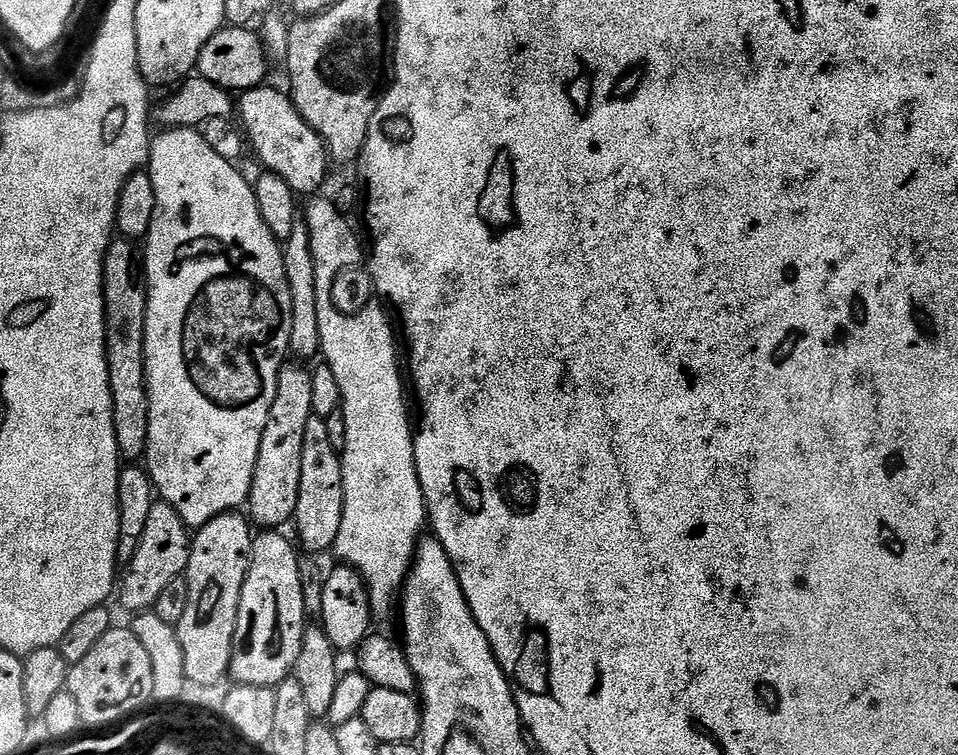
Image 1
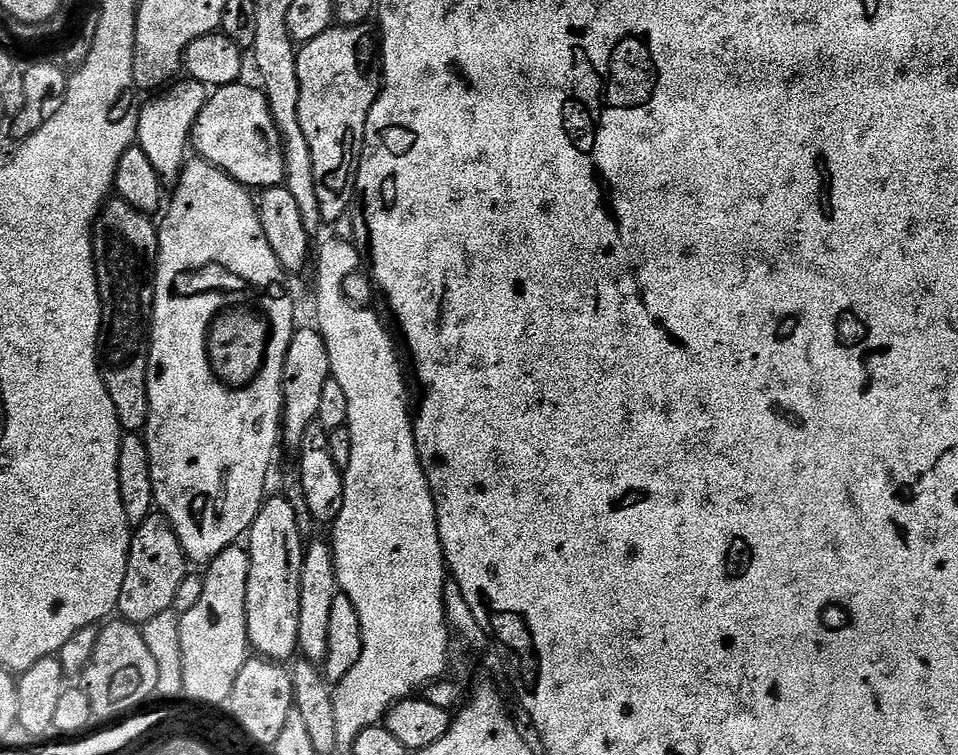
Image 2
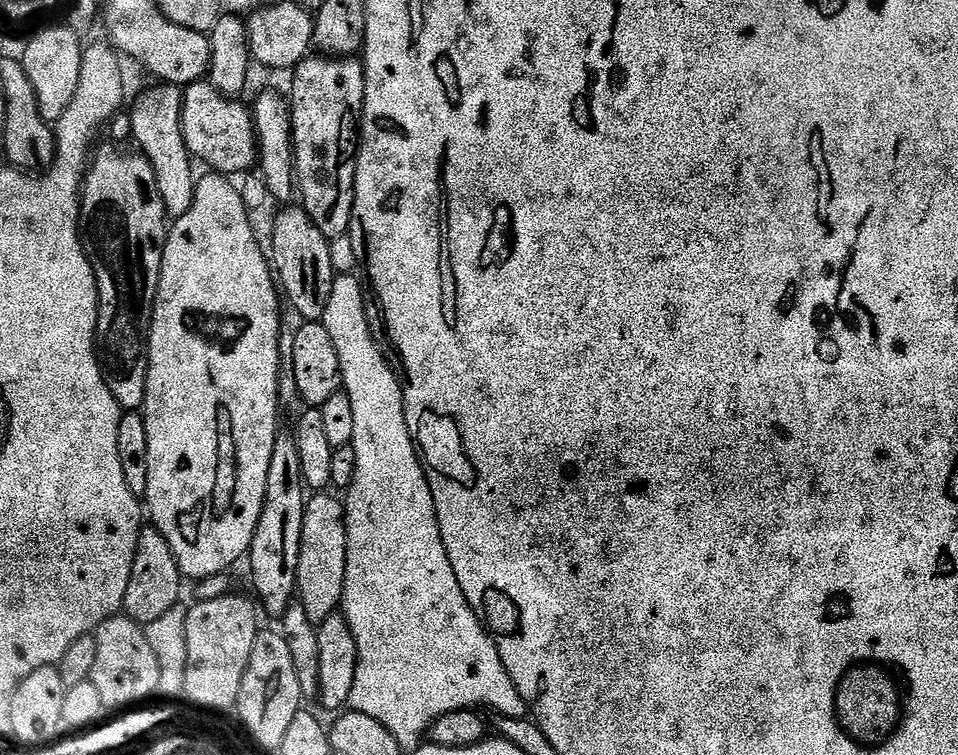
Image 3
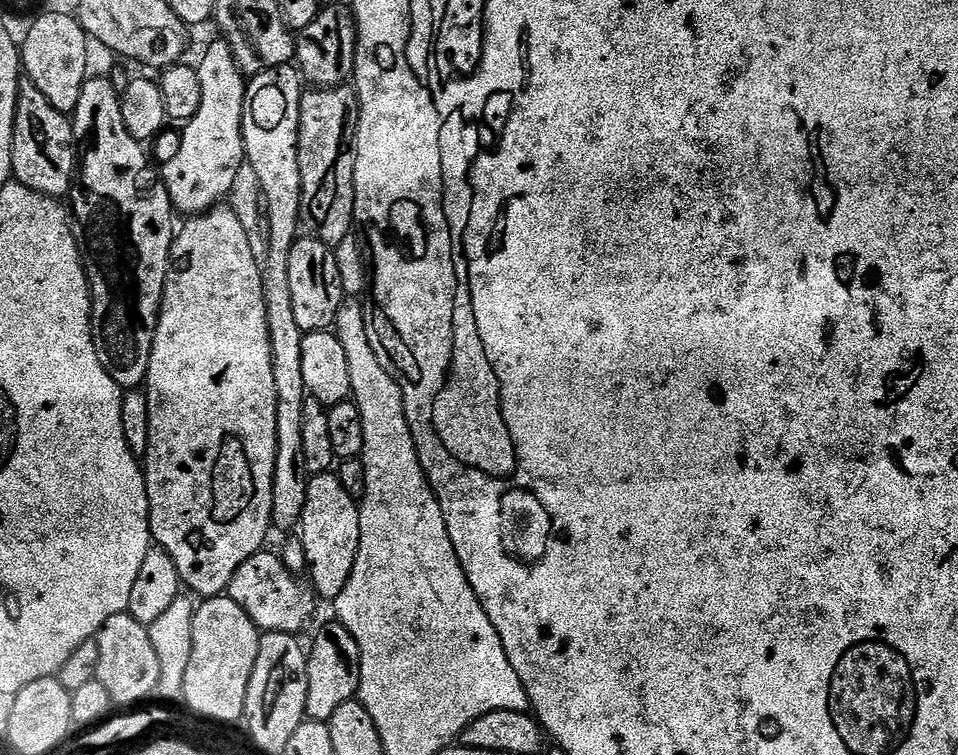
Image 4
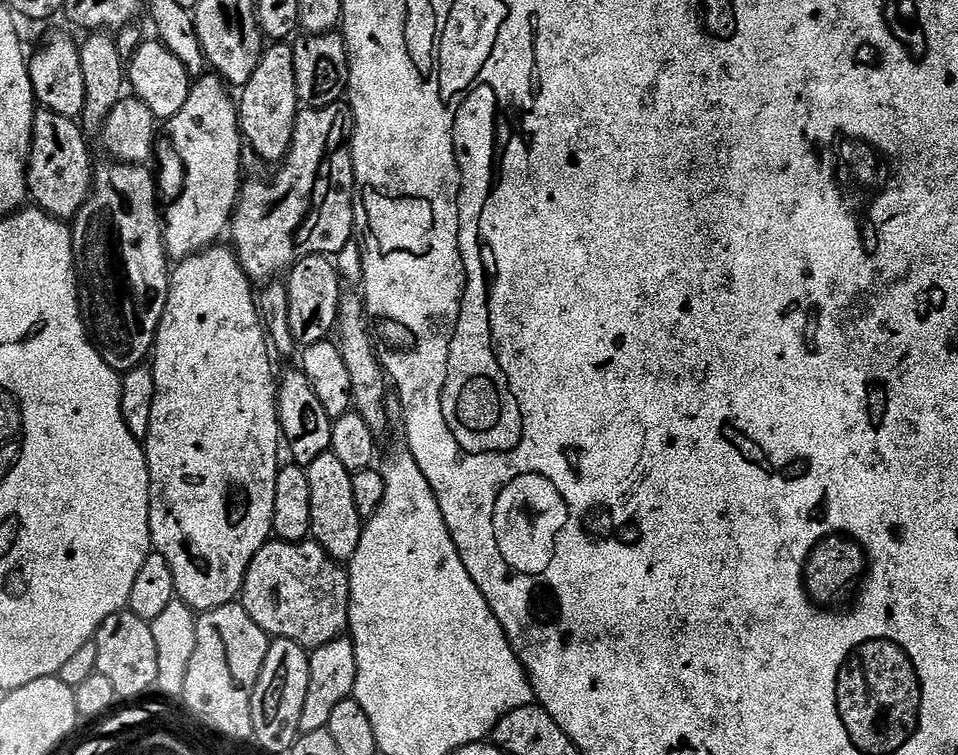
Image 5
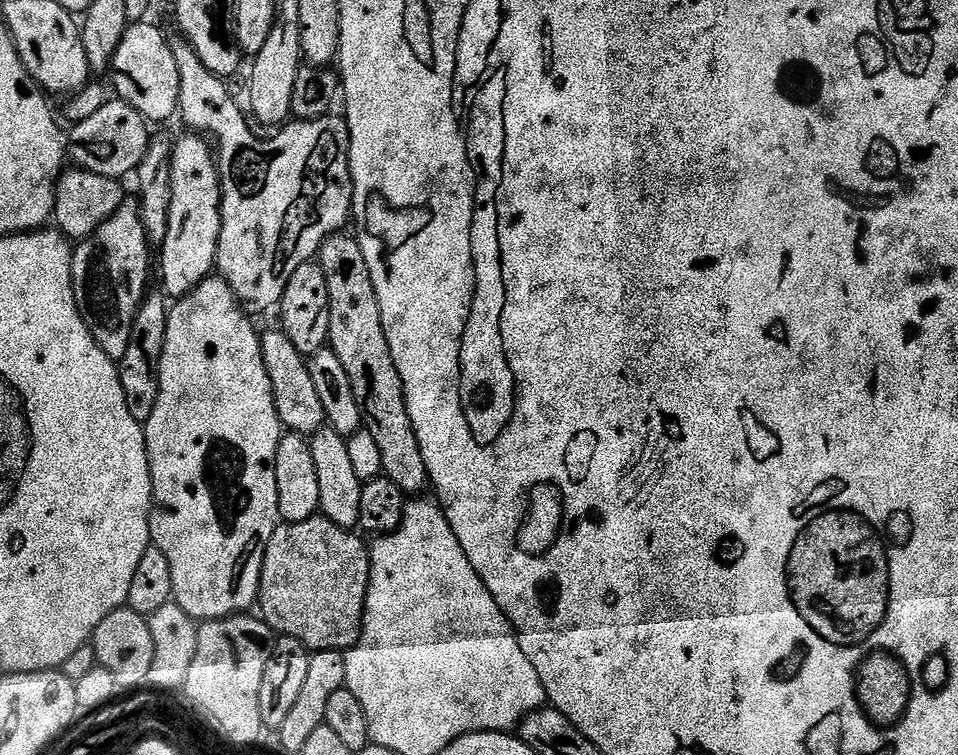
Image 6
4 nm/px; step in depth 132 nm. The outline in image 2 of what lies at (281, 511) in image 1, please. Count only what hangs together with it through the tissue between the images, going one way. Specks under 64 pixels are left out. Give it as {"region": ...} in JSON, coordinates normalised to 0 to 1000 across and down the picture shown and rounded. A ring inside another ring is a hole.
{"region":[[[310,433],[299,464],[296,481],[296,548],[294,552],[294,583],[305,596],[312,595],[319,570],[331,560],[332,536],[336,534],[336,515],[347,497],[344,469],[340,464],[338,445],[329,433]]]}

